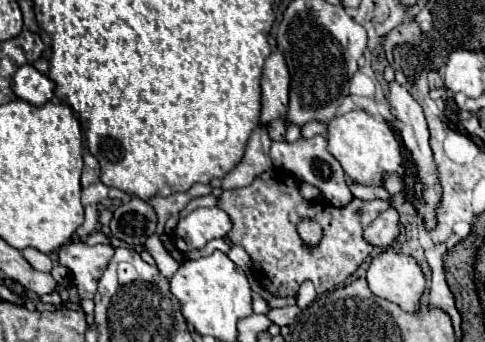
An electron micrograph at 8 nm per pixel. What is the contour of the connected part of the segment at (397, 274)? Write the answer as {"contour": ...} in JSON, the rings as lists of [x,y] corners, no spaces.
{"contour":[[[383,250],[375,256],[367,270],[367,282],[375,296],[395,302],[407,312],[415,312],[415,306],[425,290],[425,274],[413,256]]]}

